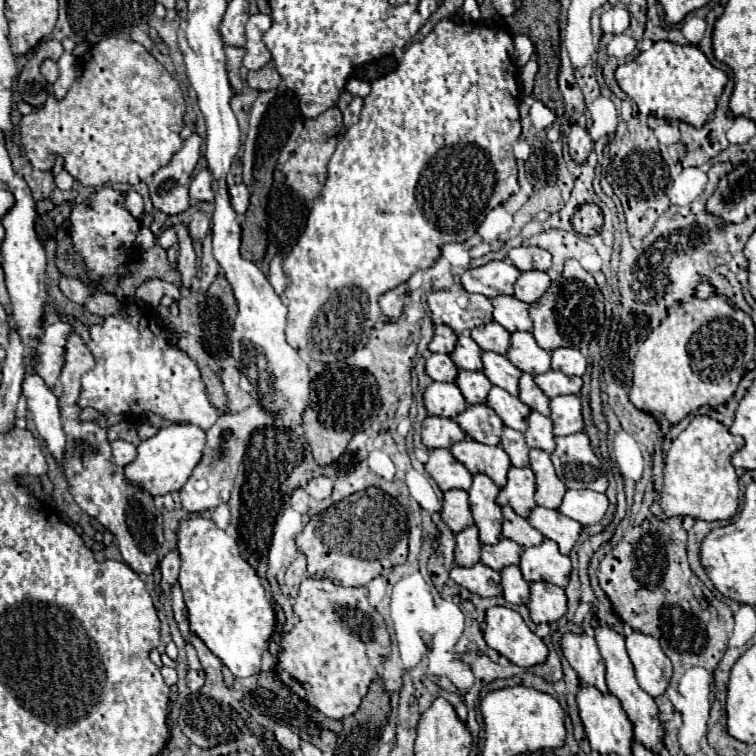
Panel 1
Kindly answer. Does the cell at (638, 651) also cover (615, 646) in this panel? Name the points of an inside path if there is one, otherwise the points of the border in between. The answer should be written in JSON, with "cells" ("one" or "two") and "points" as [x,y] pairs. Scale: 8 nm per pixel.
{"cells":"two","points":[[625,636],[627,654],[629,654],[629,658],[633,663],[637,682],[649,696],[655,699]]}

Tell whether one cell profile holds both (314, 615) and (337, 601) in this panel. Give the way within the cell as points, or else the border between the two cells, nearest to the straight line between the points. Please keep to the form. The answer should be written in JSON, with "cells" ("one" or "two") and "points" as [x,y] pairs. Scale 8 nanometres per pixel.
{"cells":"one","points":[[328,615],[333,604]]}

